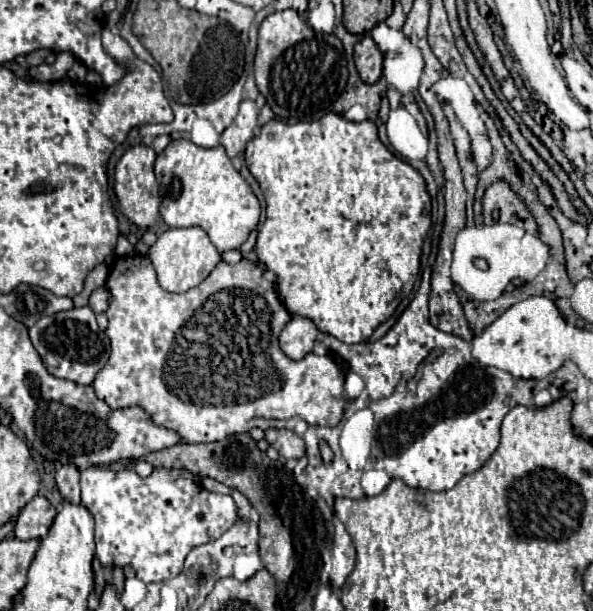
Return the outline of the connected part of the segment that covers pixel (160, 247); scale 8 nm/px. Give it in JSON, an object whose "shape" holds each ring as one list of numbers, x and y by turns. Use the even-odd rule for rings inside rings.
{"shape":[[190,226,170,228,162,232,154,246,150,248,148,258,152,260,158,274,158,282,166,292,186,292,198,286,216,268,216,264,220,262,220,252,214,248,214,244,210,242,208,234,202,228]]}

